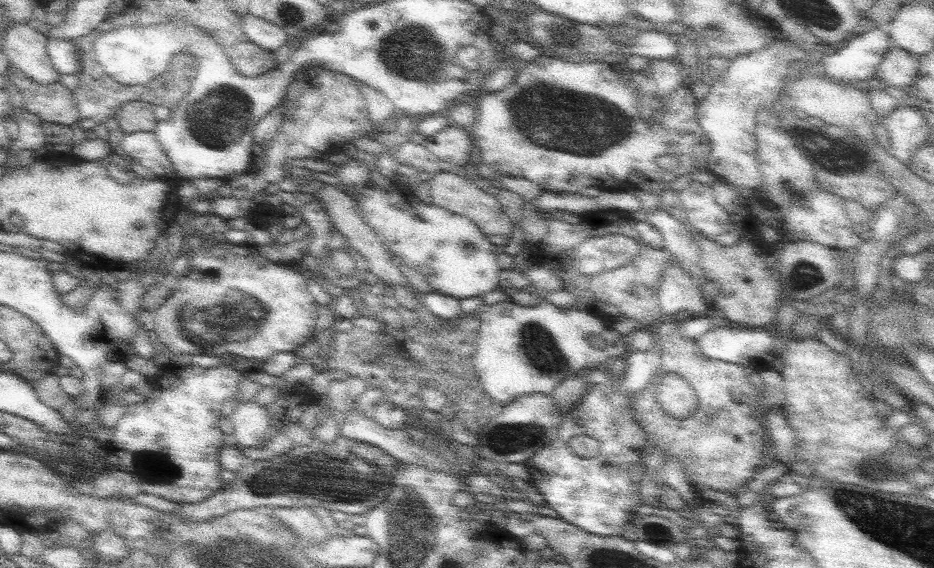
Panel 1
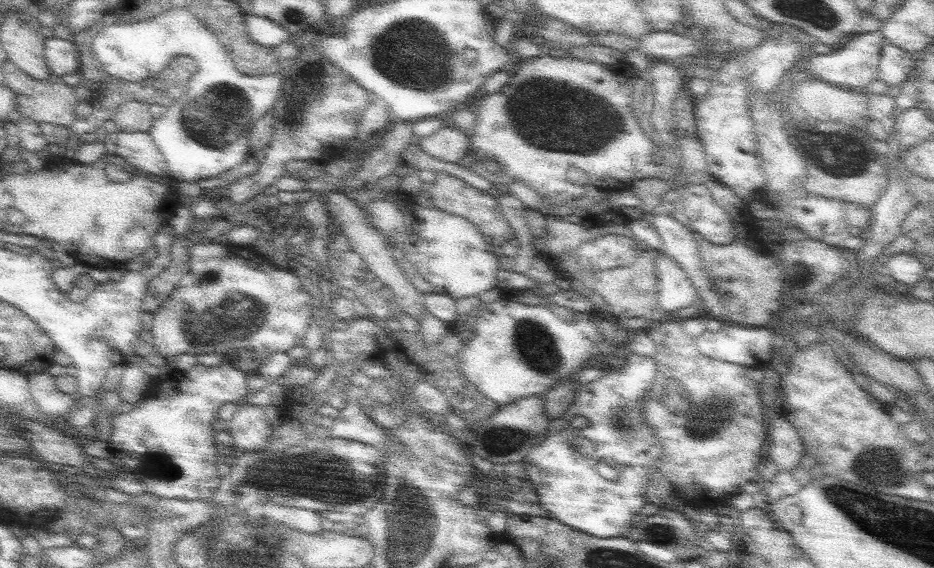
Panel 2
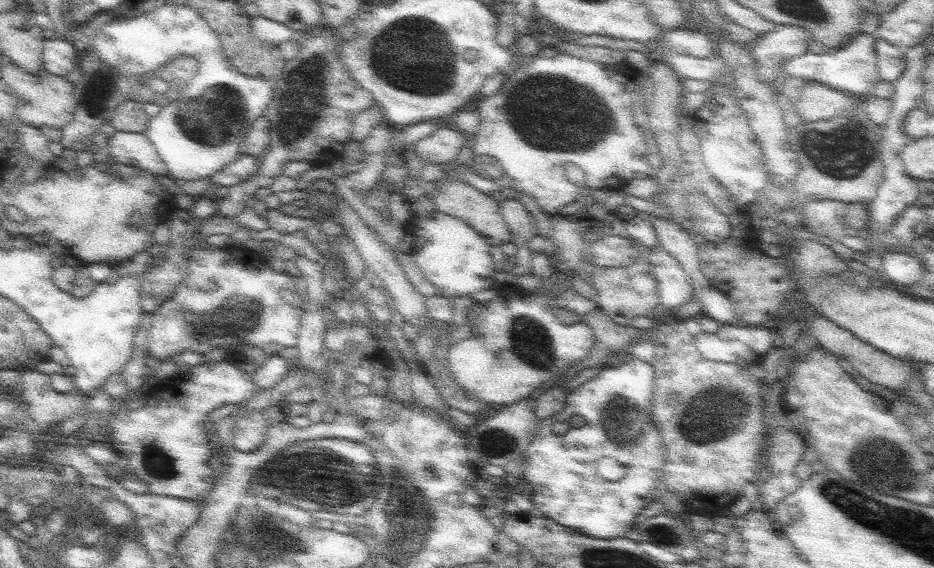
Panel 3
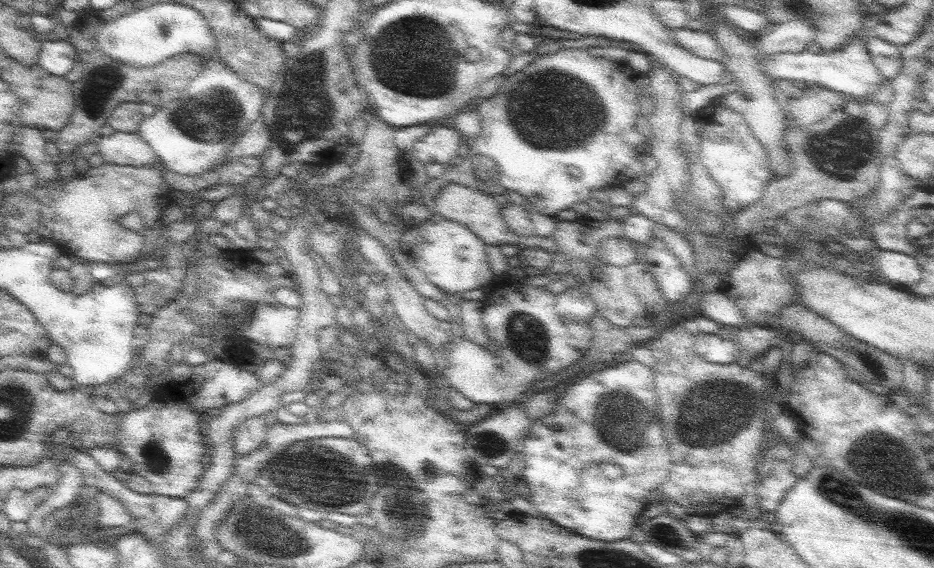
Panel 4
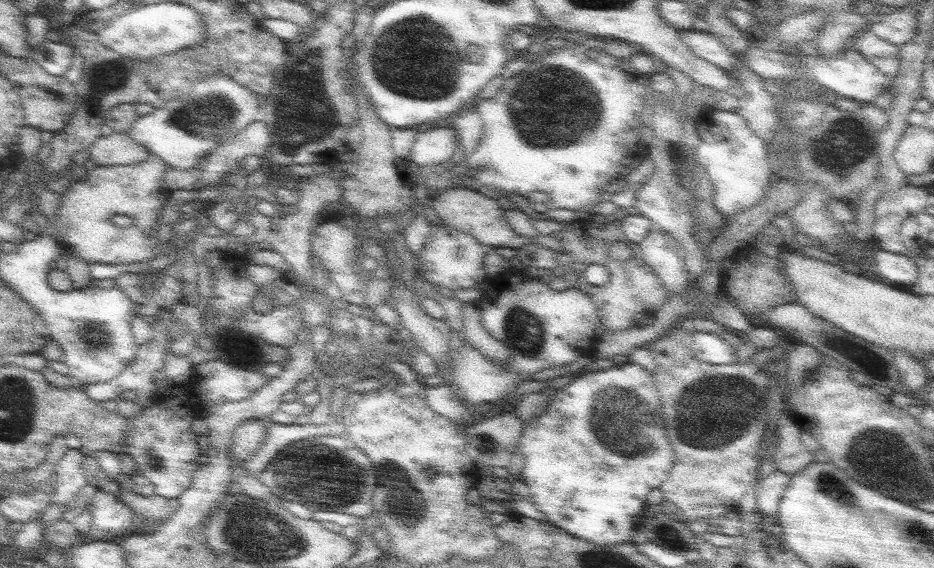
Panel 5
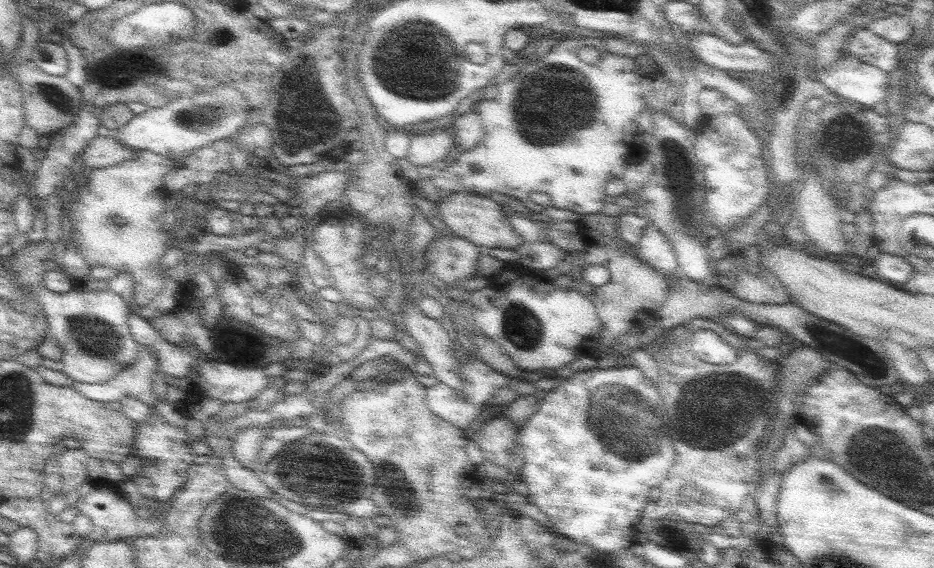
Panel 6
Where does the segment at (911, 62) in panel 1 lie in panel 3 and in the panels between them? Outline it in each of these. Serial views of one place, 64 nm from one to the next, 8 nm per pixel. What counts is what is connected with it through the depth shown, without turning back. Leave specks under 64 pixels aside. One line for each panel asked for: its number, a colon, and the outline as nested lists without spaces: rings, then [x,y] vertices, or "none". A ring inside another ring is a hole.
2: [[[881,44],[881,54],[879,54],[879,80],[885,82],[889,88],[899,86],[901,82],[907,80],[907,76],[913,70],[913,58],[909,52],[905,52],[899,46]]]
3: [[[875,38],[873,50],[875,50],[881,82],[895,84],[905,70],[905,52],[883,38]]]

